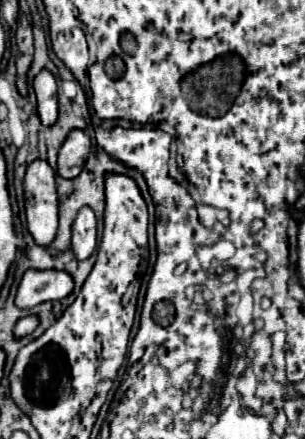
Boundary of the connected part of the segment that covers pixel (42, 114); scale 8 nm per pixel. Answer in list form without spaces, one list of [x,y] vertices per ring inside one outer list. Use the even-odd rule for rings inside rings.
[[[41,70],[35,80],[33,88],[37,94],[37,112],[43,126],[53,126],[57,122],[57,80],[49,70]]]

